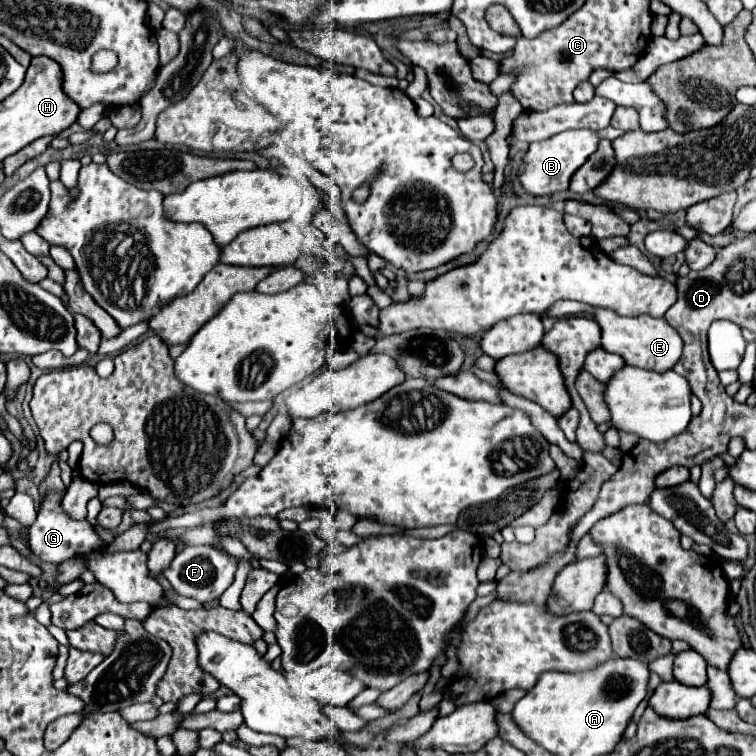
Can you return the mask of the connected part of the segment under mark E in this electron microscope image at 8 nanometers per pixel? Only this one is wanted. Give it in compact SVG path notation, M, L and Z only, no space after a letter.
M564 300L556 302L550 310L541 317L562 317L576 315L582 312L590 312L594 320L602 328L602 346L606 350L620 354L626 364L646 368L646 370L656 370L656 372L666 372L670 370L682 356L682 338L676 328L672 328L666 318L654 318L650 314L636 316L636 318L624 318L608 308L598 308L598 306L589 306L577 301Z

